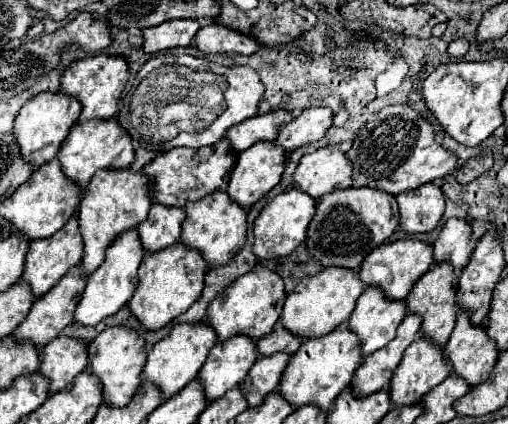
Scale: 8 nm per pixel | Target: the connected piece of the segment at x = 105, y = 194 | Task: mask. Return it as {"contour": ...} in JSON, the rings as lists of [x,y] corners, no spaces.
{"contour":[[[131,169],[119,171],[97,171],[85,189],[79,203],[79,229],[83,235],[83,259],[81,269],[85,275],[91,275],[105,259],[107,247],[125,231],[135,229],[141,221],[147,219],[151,207],[149,185],[143,173],[133,173]]]}

